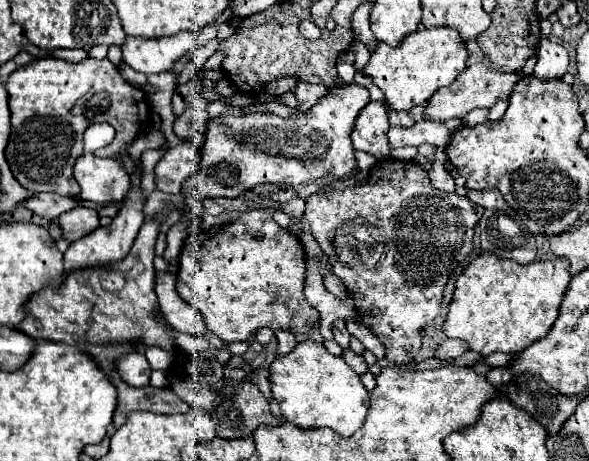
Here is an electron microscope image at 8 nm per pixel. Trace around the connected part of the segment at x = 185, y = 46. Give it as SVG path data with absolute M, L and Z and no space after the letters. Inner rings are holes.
M208 25L202 33L178 33L176 37L162 37L160 41L136 41L128 37L124 43L124 61L140 73L164 73L174 67L174 63L188 51L216 39L218 27Z

